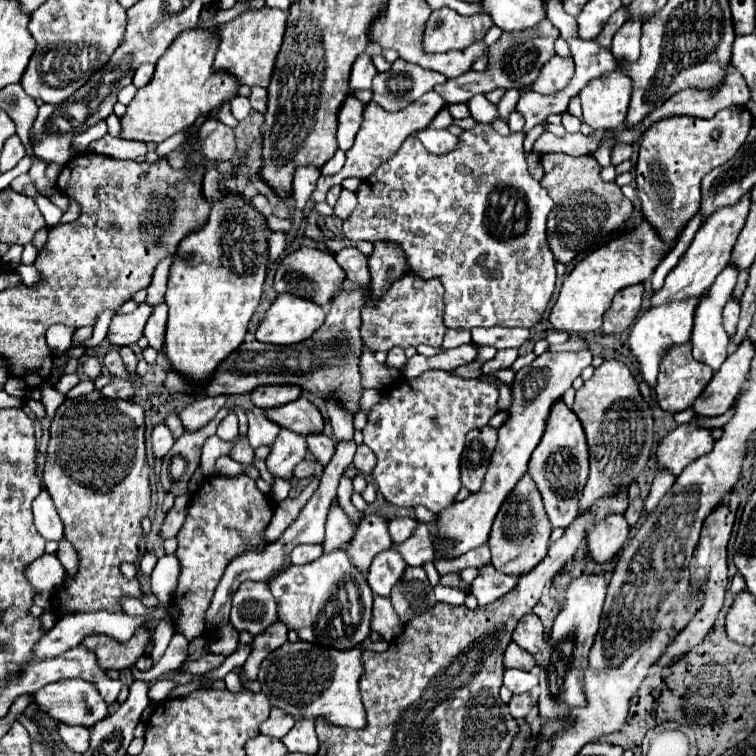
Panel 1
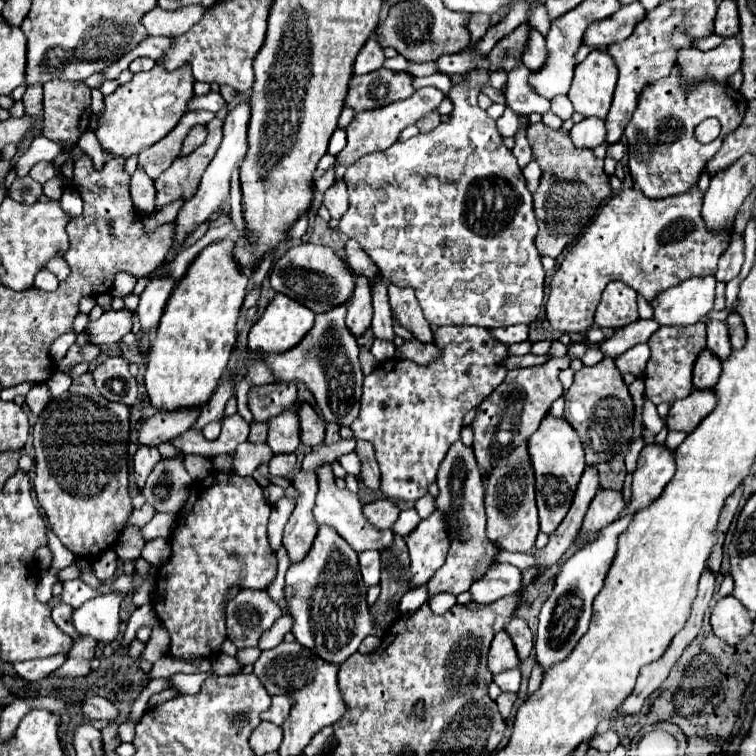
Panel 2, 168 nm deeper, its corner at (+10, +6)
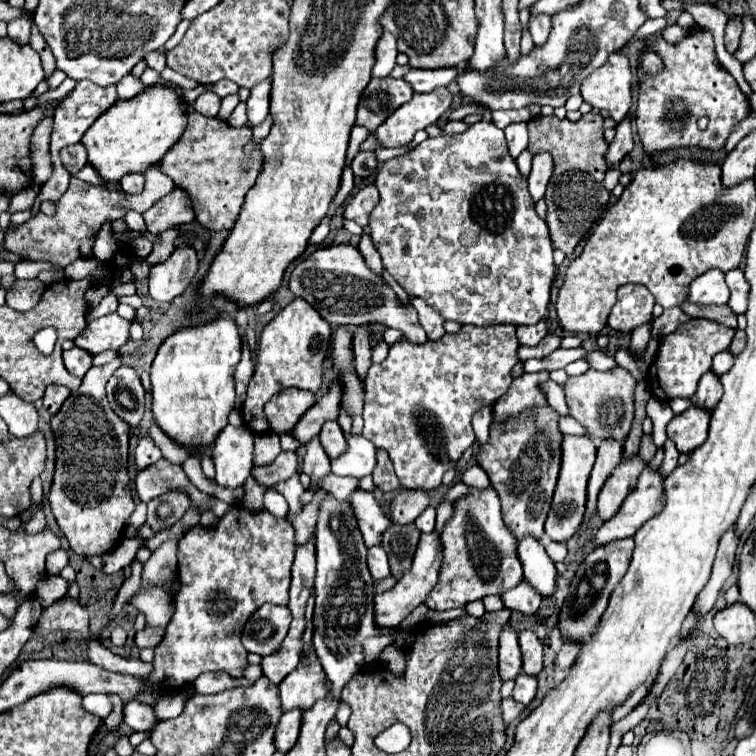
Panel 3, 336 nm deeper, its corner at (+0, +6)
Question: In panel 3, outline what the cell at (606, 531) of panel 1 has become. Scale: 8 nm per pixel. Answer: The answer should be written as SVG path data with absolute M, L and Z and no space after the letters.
M641 456L623 458L619 462L619 466L611 472L611 476L607 478L607 482L603 484L603 488L599 492L597 514L601 516L601 520L609 520L619 510L619 506L623 504L627 494L635 488L639 472L645 466L647 464L645 464L645 460Z

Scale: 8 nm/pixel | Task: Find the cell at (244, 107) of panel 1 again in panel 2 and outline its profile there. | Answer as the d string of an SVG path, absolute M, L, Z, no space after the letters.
M209 92L207 96L195 96L189 102L189 110L211 110L211 112L219 112L225 106L227 106L227 102L223 100L223 96L219 92Z

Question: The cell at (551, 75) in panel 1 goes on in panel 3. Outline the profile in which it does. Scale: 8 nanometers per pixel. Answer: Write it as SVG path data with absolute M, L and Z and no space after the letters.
M531 16L527 28L529 28L535 44L545 44L549 30L551 30L551 16Z

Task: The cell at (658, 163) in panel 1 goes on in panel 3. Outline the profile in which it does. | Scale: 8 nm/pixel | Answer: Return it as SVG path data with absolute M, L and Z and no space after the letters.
M693 30L679 44L667 44L663 36L657 36L643 52L659 52L663 60L663 72L643 76L637 72L637 108L635 124L639 138L647 154L669 150L675 146L701 146L719 150L733 126L747 118L749 100L737 86L735 78L719 68L715 56L715 44L709 30Z

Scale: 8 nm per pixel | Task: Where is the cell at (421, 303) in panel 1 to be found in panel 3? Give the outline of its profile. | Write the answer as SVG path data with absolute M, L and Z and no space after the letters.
M411 298L411 304L417 308L419 312L419 322L421 326L425 328L427 332L427 338L429 340L439 340L443 334L445 334L445 328L443 328L443 316L439 316L439 312L435 312L425 300L421 298Z

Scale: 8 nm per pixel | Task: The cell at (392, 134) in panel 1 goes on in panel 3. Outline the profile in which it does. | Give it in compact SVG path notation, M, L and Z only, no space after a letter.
M435 88L427 94L415 94L407 104L395 110L375 132L385 148L407 146L417 130L425 130L435 124L441 114L451 106L449 88Z

